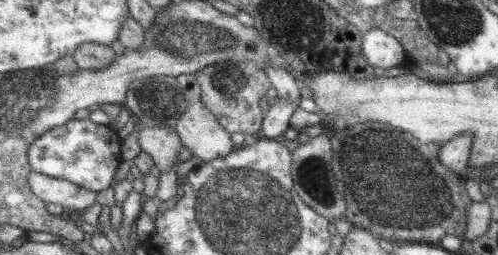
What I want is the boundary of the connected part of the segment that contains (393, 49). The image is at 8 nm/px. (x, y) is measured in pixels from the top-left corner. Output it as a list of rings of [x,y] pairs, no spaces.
[[[371,29],[362,36],[362,55],[374,67],[390,69],[401,65],[406,54],[401,44],[381,29]]]

